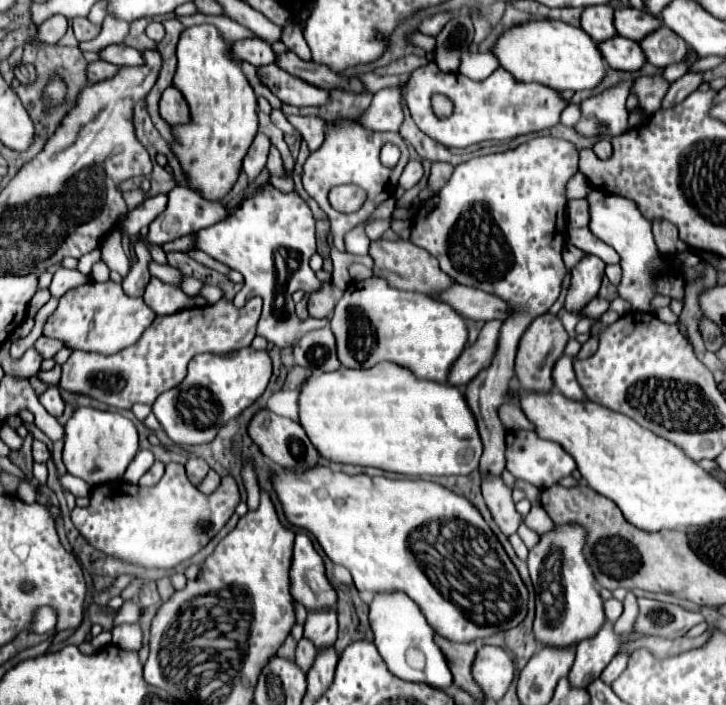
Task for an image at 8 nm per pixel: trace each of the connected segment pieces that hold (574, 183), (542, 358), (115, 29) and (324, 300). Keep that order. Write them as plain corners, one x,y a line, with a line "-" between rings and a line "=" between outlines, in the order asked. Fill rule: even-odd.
575,174
573,180
569,180
569,186
567,186
567,198
573,200
573,198
585,198
589,194
589,184
585,180
583,174
=
549,312
537,316
525,334
521,336
519,350
517,350
517,360
515,360
515,376
519,380
521,392
549,392
553,388
551,384
551,370
555,360
563,354
563,348
567,344
569,336
561,324
561,320
=
111,14
105,18
103,22
103,30
97,38
93,38
91,42
81,42
79,48
83,52
99,52
103,46
109,46
109,44
119,44
123,42
123,38
127,36
129,32
129,24
127,22
121,22
117,18
113,18
=
323,284
323,288
317,294
309,296
309,316
313,318
327,318
331,308
335,306
331,284

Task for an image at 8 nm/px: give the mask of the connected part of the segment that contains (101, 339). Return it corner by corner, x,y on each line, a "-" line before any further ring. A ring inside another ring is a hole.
111,280
103,284
87,282
79,288
67,290
59,298
57,310
47,318
43,326
43,336
61,340
63,346
71,350
115,354
135,344
153,320
155,312
143,302
143,298
127,296
121,284
115,284

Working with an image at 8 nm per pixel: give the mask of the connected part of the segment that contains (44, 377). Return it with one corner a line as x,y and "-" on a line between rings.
55,366
53,370
49,370
49,372
39,372
37,374
37,378
43,382
43,384
47,384
47,386
57,386
59,384
59,376
61,376
61,366

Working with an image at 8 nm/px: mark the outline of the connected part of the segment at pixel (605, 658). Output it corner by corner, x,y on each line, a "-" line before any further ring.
603,626
595,638
579,642
575,648
573,668
567,676
569,682
573,682
573,686
587,688
589,682
599,678
603,668
617,654
621,642
623,642
623,638
617,632
613,632
613,628
609,628
609,626

